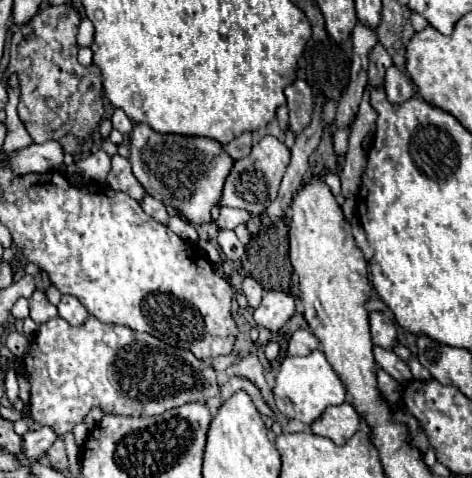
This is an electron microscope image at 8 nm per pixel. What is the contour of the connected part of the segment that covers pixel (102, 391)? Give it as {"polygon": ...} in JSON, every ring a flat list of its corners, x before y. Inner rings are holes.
{"polygon":[[60,316,56,318,50,318,48,322,40,324,38,326,38,332,36,336,32,338,32,344,28,348,28,354,24,356,24,370,26,370,26,378,30,382,30,414,32,418,42,424,42,426,52,426,52,430,56,430,58,436,64,436,66,432,74,430,76,424,84,422,86,414,94,408,94,406,100,406,106,414,122,414,122,416,156,416,156,414,162,414,170,408,176,408,176,406,182,406,186,402,206,402,208,398,212,396,218,396,218,384,216,384,216,374,214,374,214,368,204,362,204,360,198,360,190,350,180,350,180,348,174,348,174,346,168,346,164,342,160,342,158,338,146,334,146,332,134,332,126,326,114,326,114,324,104,324,100,320,96,320,94,316,90,316,82,326,72,326,68,322,64,322]]}

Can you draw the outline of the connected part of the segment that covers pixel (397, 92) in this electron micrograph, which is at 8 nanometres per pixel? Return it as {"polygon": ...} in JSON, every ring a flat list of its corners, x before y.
{"polygon":[[390,66,386,72,386,82,384,82,384,90,386,90,386,98,390,104,400,106,406,100,416,96,416,90,412,86,412,82,408,80,406,74,402,74,396,66]]}

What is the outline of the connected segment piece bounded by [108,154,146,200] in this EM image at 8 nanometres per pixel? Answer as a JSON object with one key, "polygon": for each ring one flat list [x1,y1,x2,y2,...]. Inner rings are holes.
{"polygon":[[112,156,112,170,108,174,108,186,112,190,120,190,120,192,126,192,130,194,132,198,140,200,146,192,142,188,142,184,134,178,132,170,130,170,130,162,128,158,122,158,122,156]]}

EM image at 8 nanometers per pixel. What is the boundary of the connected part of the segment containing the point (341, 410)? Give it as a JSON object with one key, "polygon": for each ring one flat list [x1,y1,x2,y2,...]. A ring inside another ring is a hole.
{"polygon":[[344,402,340,406,328,406,328,410,324,410,316,422,312,422,310,430,332,440,334,444,344,444,358,430,358,422,360,416,354,406]]}

